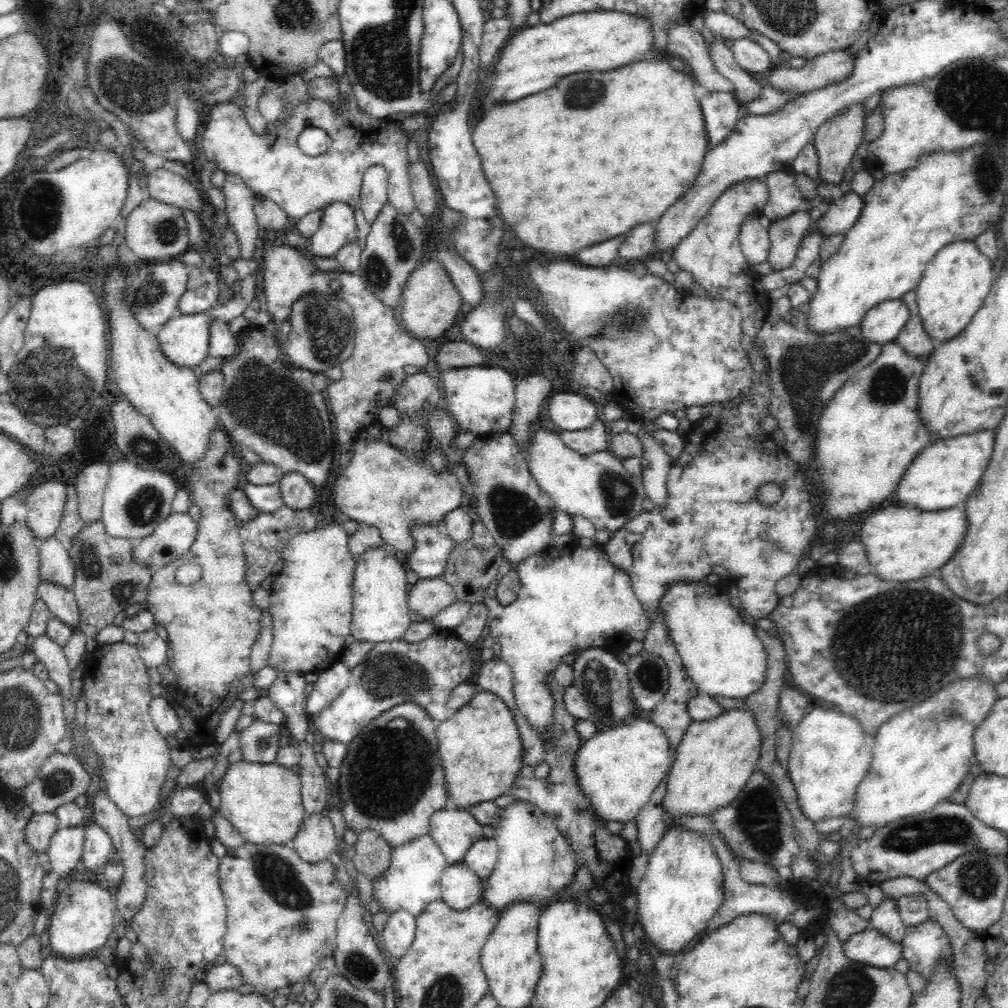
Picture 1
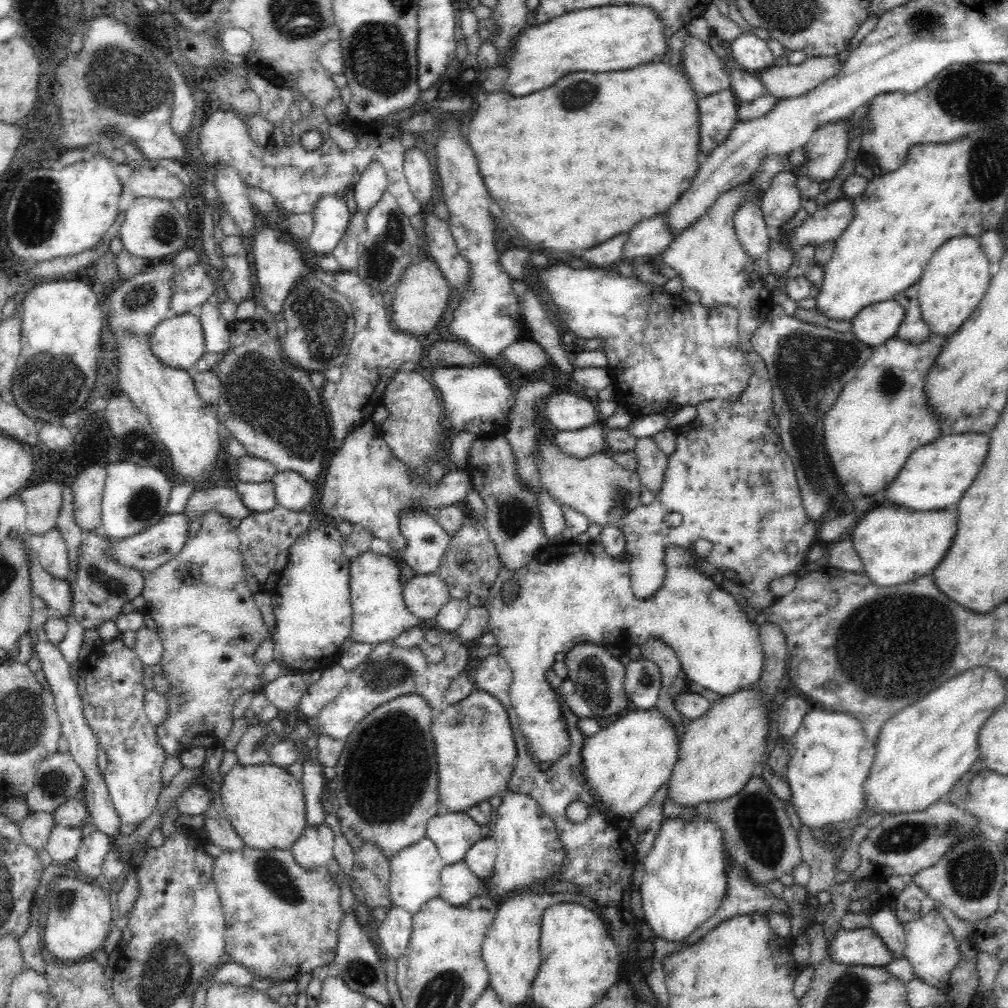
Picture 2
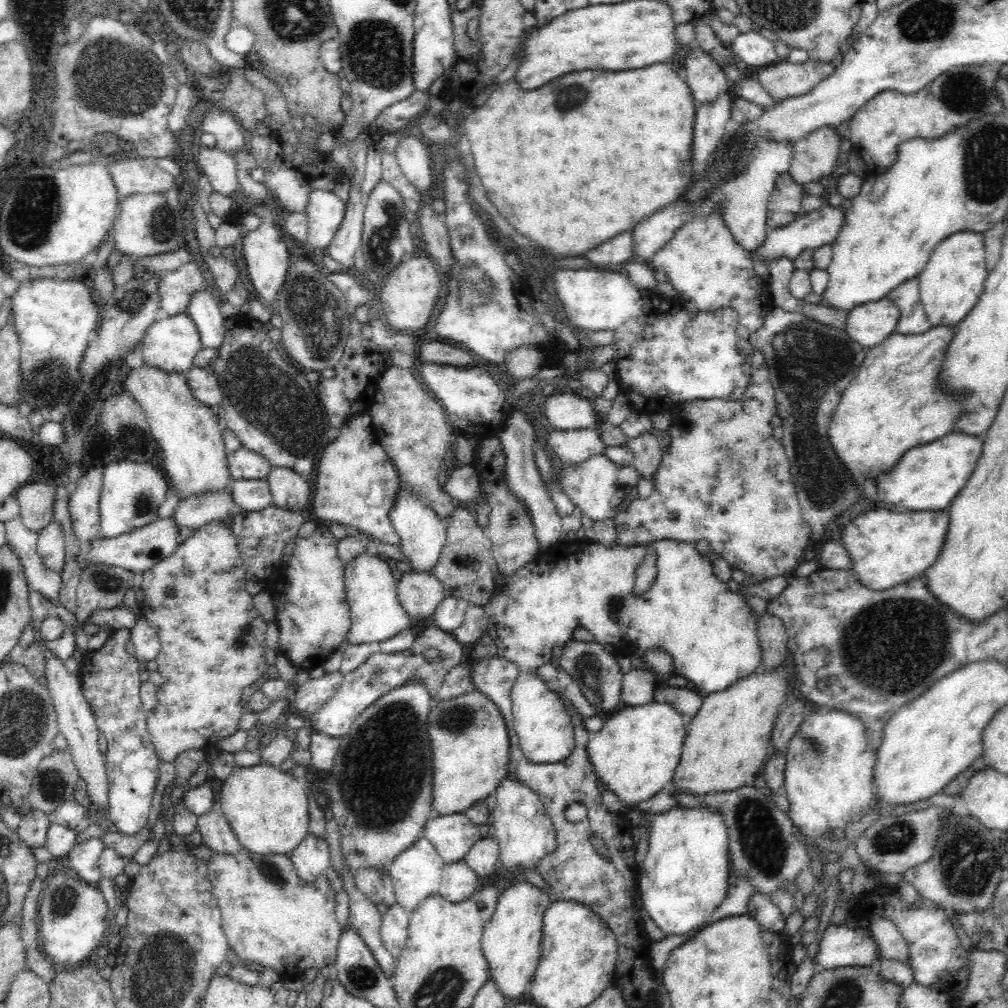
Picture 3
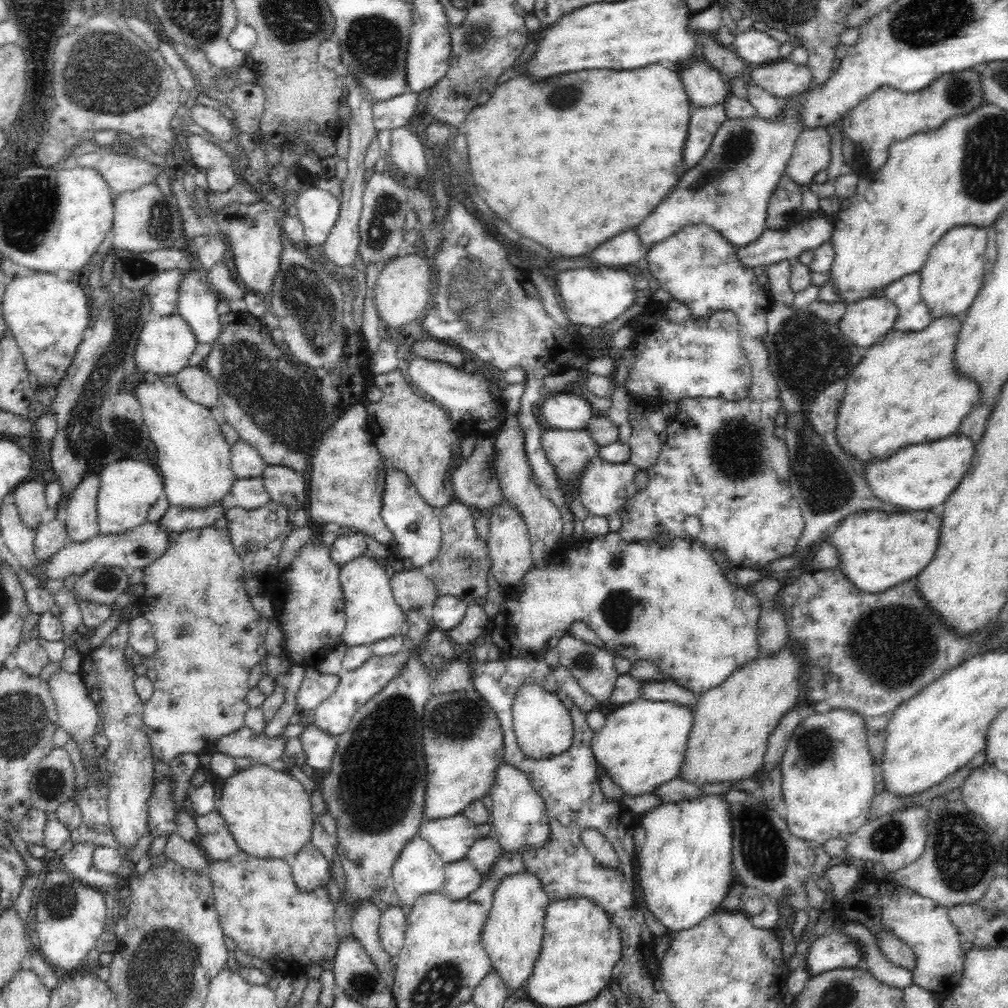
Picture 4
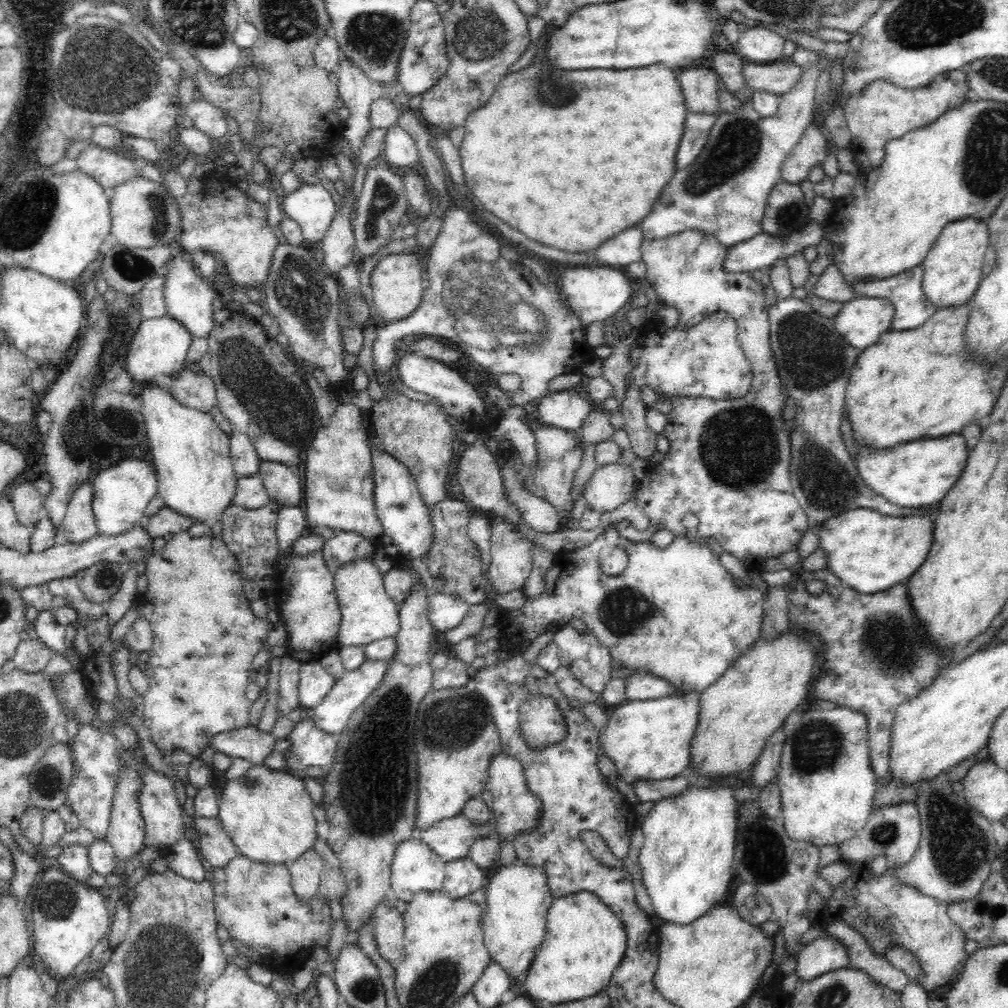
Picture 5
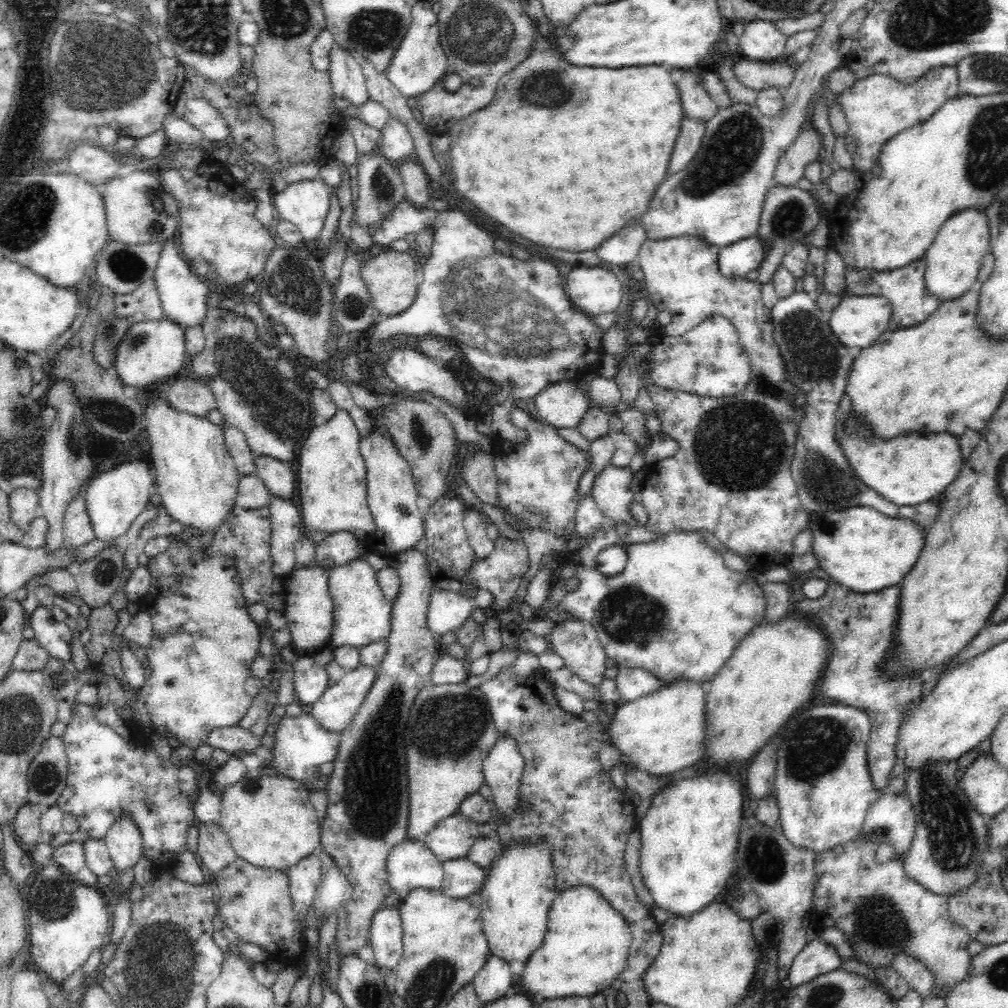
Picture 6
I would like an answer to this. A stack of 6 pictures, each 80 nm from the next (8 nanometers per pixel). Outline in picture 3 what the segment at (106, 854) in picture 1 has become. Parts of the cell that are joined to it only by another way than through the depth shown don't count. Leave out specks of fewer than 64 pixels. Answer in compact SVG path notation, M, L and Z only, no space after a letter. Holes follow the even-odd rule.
M90 838L86 842L80 842L68 852L68 864L71 872L79 876L80 881L89 885L100 884L102 876L98 868L100 854L105 848L100 838Z

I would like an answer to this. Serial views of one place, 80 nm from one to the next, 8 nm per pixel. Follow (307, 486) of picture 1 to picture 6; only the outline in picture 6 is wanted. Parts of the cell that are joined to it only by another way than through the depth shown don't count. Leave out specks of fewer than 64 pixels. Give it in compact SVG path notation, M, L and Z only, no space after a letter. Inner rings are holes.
M254 455L254 474L264 482L271 496L290 499L294 494L294 472L290 466L290 461Z

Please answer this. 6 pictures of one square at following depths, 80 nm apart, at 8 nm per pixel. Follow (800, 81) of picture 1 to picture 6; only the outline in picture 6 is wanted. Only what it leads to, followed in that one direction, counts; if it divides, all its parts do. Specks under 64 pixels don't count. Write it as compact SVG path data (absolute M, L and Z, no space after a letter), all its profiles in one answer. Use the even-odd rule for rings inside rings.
M738 57L732 66L732 75L744 86L754 90L764 90L768 86L785 89L794 78L795 68L783 63L764 63Z

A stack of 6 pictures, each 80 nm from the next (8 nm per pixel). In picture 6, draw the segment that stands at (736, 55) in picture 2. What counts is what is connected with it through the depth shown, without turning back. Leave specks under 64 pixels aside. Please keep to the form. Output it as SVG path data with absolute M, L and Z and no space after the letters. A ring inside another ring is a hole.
M752 20L738 35L738 57L750 60L774 60L784 54L787 36L772 20Z

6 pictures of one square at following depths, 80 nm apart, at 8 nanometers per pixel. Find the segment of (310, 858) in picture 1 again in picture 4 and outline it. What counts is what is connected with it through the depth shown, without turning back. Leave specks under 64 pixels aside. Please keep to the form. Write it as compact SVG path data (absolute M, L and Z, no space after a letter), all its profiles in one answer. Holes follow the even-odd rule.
M310 842L290 860L292 878L300 892L314 892L323 886L329 863Z

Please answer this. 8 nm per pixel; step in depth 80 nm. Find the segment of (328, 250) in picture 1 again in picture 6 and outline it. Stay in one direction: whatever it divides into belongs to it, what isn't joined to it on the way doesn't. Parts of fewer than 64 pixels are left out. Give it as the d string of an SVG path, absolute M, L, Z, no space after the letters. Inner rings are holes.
M318 178L300 179L280 192L272 191L276 219L292 222L306 240L318 238L329 202L330 188Z

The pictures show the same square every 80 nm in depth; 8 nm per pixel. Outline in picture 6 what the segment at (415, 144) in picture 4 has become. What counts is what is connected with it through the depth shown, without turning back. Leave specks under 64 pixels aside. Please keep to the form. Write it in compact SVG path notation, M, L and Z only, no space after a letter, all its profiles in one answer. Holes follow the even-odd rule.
M388 114L380 130L378 152L393 161L394 164L407 160L414 155L414 143L408 128L403 122Z

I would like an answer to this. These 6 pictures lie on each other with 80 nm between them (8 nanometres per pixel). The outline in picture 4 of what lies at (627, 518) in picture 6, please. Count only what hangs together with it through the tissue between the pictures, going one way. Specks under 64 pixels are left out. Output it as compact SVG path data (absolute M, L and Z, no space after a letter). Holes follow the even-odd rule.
M594 457L581 471L580 500L590 514L610 516L625 506L638 491L636 467L631 462L614 464Z

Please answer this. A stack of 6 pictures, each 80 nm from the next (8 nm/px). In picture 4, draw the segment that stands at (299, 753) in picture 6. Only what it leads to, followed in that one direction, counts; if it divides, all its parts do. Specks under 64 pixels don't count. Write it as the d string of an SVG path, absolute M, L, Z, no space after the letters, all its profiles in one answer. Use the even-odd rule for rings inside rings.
M310 723L304 726L298 738L305 756L304 763L318 770L329 768L337 749L335 737Z

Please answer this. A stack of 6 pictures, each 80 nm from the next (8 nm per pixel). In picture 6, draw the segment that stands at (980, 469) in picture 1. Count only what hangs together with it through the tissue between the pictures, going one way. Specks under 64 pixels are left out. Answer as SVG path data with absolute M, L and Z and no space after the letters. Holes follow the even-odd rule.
M854 412L846 414L846 418L842 418L842 420L836 419L834 436L832 437L840 445L840 450L844 453L846 461L850 463L858 478L866 486L881 494L886 500L901 507L914 506L915 504L922 504L926 500L941 497L945 489L956 480L965 463L960 458L959 438L954 435L936 432L914 432L912 430L912 432L898 434L898 436L892 436L892 438L882 438L879 434L876 436L876 433L870 430L866 424L856 420Z

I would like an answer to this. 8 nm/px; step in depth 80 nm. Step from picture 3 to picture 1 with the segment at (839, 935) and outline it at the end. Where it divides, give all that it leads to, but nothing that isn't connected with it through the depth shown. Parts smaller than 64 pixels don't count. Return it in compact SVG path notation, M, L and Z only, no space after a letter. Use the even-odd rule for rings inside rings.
M870 926L852 934L840 945L849 960L877 968L897 967L902 958L902 945L894 943L884 933Z

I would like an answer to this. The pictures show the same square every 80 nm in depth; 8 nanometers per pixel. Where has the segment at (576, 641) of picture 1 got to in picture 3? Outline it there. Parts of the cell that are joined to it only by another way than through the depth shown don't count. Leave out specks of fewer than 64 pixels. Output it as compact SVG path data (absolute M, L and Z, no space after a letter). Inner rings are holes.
M592 540L591 543L585 546L583 550L570 553L561 556L557 561L551 564L540 566L534 562L525 564L522 568L519 568L513 575L510 575L507 579L498 578L495 586L495 595L491 597L491 601L485 604L483 607L489 616L489 623L487 629L487 635L492 637L492 642L496 644L498 648L498 655L507 658L512 662L515 662L519 666L519 674L511 688L511 709L513 714L513 729L515 730L516 738L518 739L522 754L532 762L536 763L550 763L558 762L562 758L568 756L575 746L575 734L573 733L573 722L568 711L565 709L564 702L560 698L557 692L550 690L544 681L536 676L536 668L542 666L544 662L550 663L552 658L552 648L554 646L563 647L570 639L573 639L573 632L577 626L584 627L590 631L592 635L596 637L595 642L597 644L610 644L613 647L613 652L610 654L620 659L622 657L630 657L635 654L642 658L644 652L650 649L660 649L666 651L670 657L672 657L672 667L674 667L674 674L684 676L686 680L694 683L694 690L699 694L707 694L710 692L718 692L718 690L726 690L732 682L736 682L738 678L742 676L748 676L752 674L757 667L761 666L761 650L758 644L757 635L757 623L758 615L754 609L747 603L746 595L740 593L738 590L732 591L728 587L727 582L720 581L716 577L716 573L712 569L713 555L701 553L695 547L695 543L682 541L682 540L654 540L650 544L636 544L636 546L624 546L618 542L612 542L612 544L602 544ZM648 551L654 552L656 565L656 578L652 582L652 586L642 592L642 594L635 593L635 574L636 569L643 565L645 561L645 554Z

